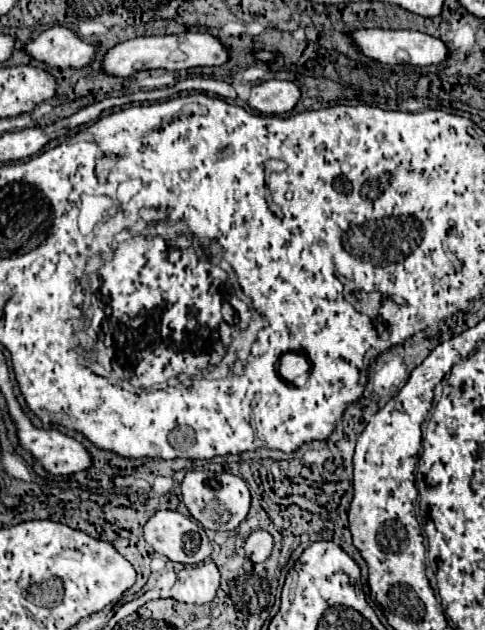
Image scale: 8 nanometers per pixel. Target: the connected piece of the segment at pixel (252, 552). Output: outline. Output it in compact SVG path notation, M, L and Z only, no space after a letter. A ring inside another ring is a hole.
M254 531L248 539L246 539L246 557L252 561L252 563L262 563L270 557L272 553L272 535L268 531Z

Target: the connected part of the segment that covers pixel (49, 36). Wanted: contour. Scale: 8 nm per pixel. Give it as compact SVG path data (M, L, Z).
M60 25L38 33L38 37L24 43L22 49L32 59L56 69L80 69L84 65L90 65L92 57L96 55L94 45L84 43L74 31Z

